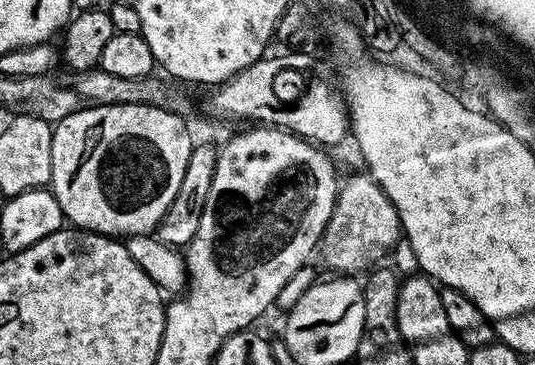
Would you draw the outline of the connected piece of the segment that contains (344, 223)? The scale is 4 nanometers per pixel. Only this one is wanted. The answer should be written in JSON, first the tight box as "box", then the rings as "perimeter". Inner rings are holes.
{"box":[319,175,402,277],"perimeter":[[[353,175],[346,183],[344,180],[340,184],[337,203],[321,235],[319,259],[321,255],[322,261],[333,270],[330,272],[353,277],[358,274],[356,271],[365,273],[380,264],[384,260],[381,258],[396,245],[397,238],[400,240],[402,235],[401,218],[387,193],[373,180],[372,175]]]}

